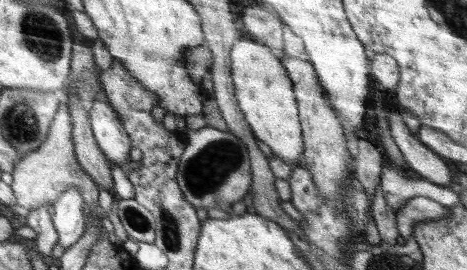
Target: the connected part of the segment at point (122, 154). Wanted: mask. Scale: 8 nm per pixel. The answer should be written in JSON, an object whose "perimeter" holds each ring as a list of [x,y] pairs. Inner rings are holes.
{"perimeter":[[[102,97],[102,100],[94,100],[89,108],[89,116],[92,117],[92,130],[97,145],[108,158],[108,162],[117,166],[129,162],[131,140],[124,129],[120,114],[111,107],[107,99]]]}

